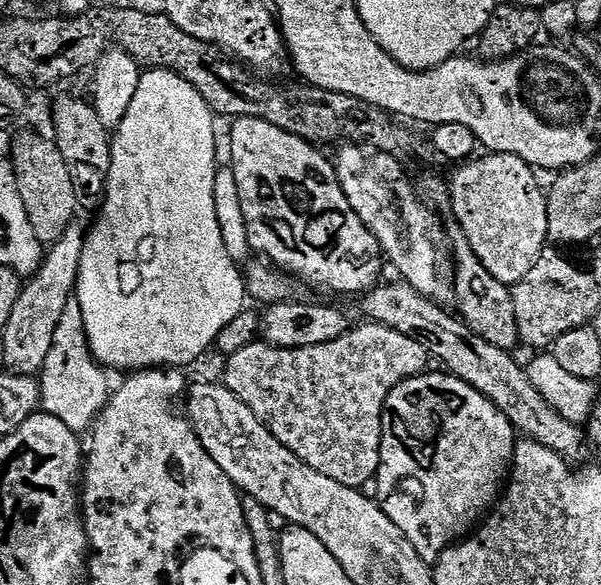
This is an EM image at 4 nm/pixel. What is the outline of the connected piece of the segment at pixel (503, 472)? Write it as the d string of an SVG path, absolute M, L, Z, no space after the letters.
M430 370L423 375L402 380L388 394L386 406L382 413L382 449L380 450L382 465L378 467L376 477L376 485L378 484L376 503L378 507L406 535L406 540L414 547L418 557L428 565L433 565L443 550L463 539L491 511L492 505L499 499L500 489L510 471L516 443L516 430L511 426L510 419L491 400L484 394L477 392L472 386L468 386L468 382L464 382L460 377L449 375L442 370L437 371Z

